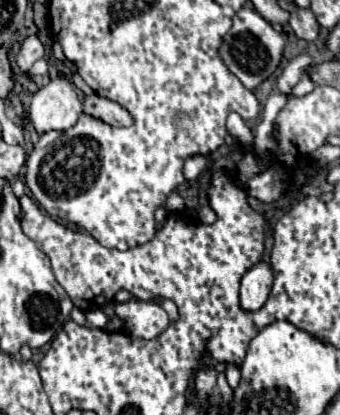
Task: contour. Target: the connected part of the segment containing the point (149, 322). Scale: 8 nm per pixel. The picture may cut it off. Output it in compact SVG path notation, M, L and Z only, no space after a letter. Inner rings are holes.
M130 299L126 303L116 301L114 311L124 321L126 331L132 337L154 339L170 323L166 311L154 301L140 301L140 299Z

